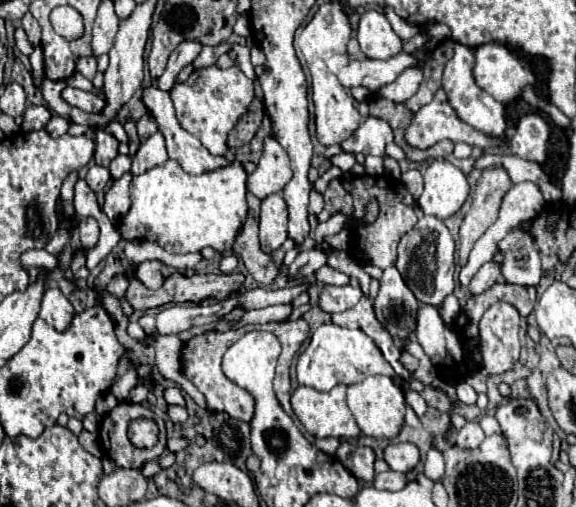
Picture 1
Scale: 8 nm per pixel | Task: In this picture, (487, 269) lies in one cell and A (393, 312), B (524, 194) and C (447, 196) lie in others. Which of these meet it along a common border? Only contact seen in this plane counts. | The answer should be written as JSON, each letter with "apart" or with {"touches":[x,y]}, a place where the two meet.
{"A":"apart","B":{"touches":[479,269]},"C":"apart"}

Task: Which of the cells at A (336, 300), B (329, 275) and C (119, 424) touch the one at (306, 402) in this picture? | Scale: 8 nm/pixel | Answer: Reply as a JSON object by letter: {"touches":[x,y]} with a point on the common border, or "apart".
{"A":"apart","B":"apart","C":"apart"}

